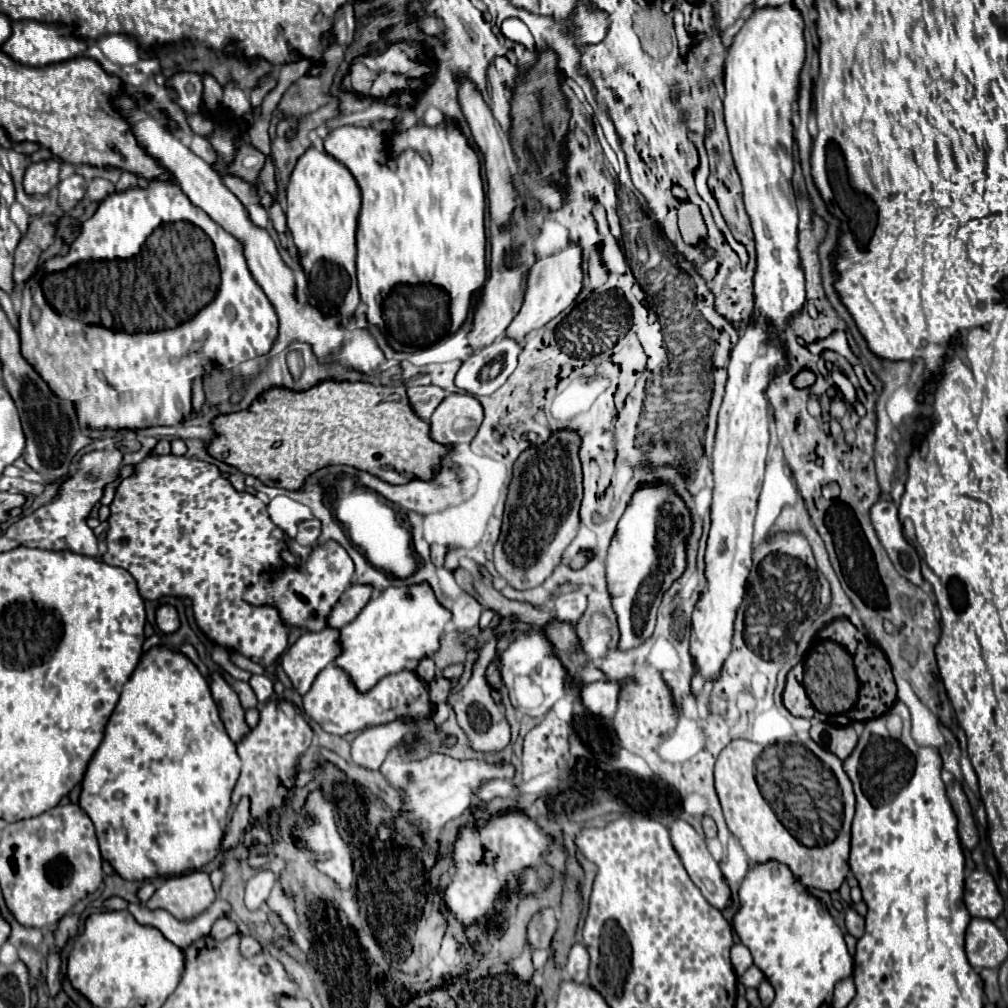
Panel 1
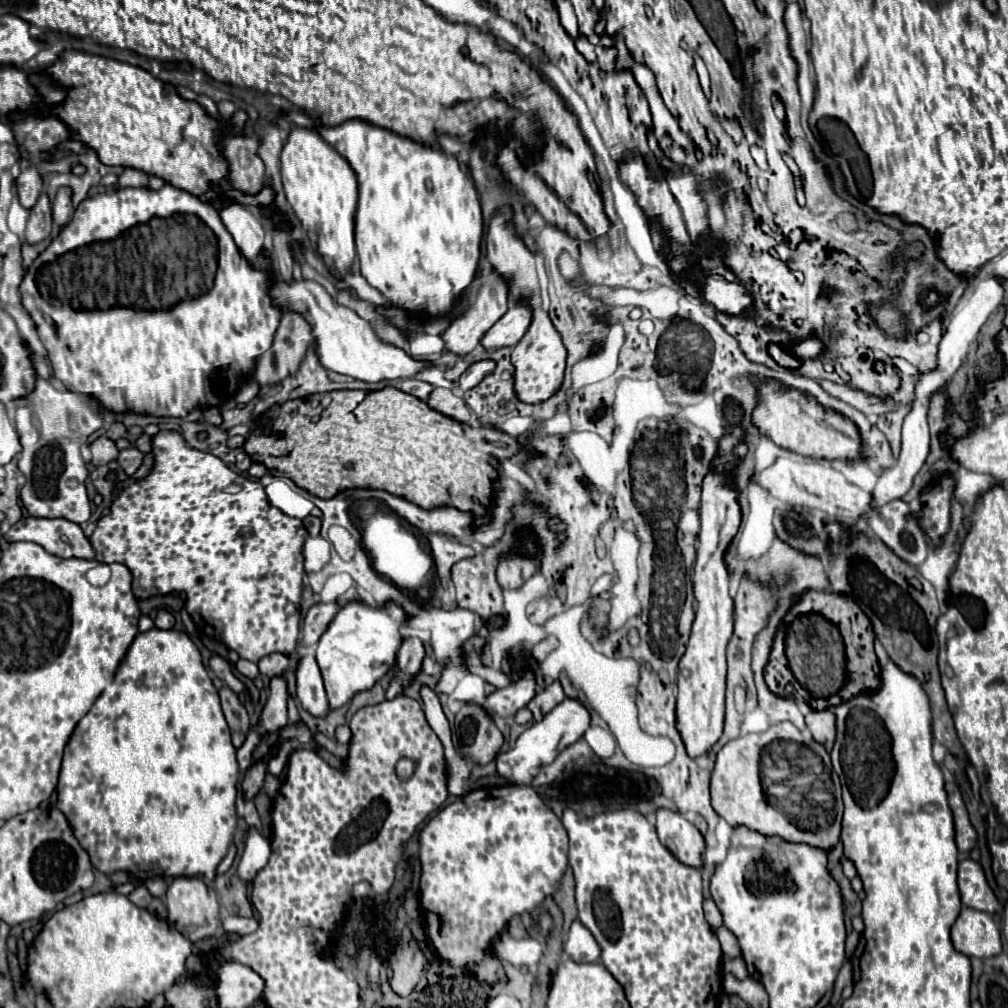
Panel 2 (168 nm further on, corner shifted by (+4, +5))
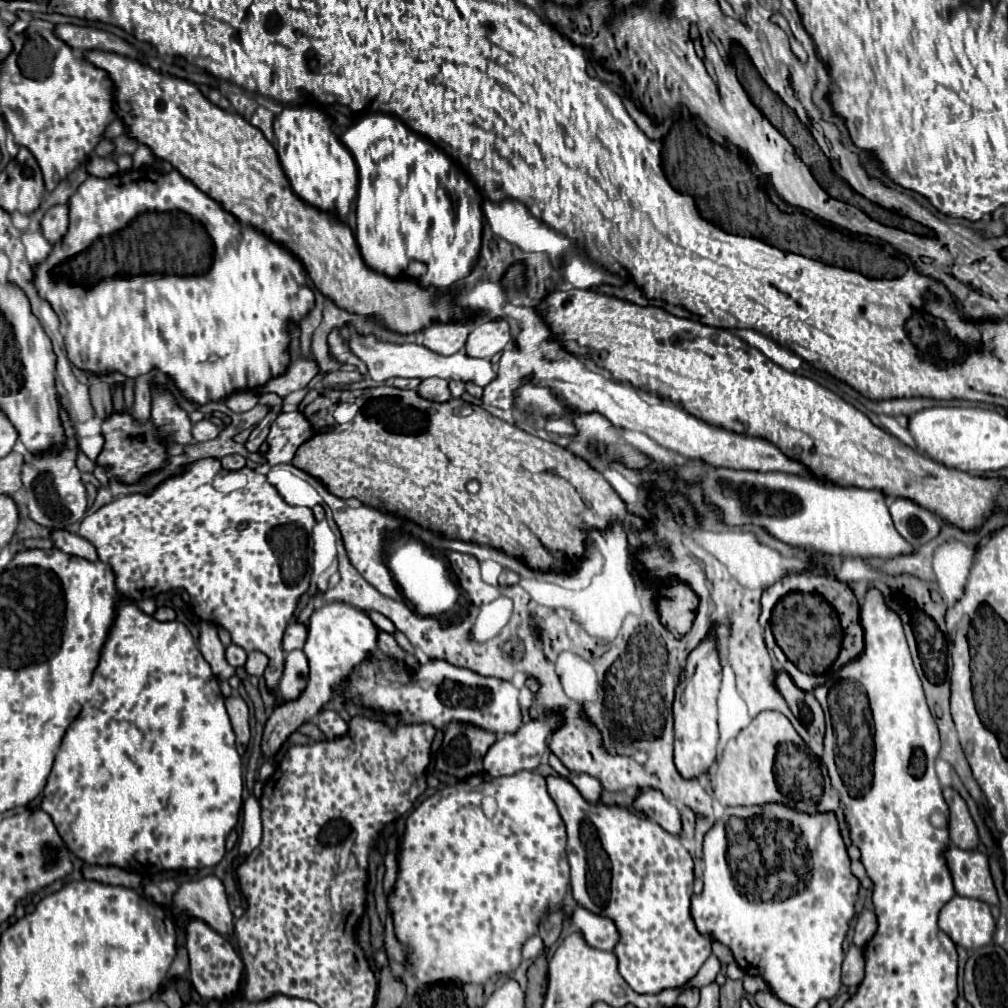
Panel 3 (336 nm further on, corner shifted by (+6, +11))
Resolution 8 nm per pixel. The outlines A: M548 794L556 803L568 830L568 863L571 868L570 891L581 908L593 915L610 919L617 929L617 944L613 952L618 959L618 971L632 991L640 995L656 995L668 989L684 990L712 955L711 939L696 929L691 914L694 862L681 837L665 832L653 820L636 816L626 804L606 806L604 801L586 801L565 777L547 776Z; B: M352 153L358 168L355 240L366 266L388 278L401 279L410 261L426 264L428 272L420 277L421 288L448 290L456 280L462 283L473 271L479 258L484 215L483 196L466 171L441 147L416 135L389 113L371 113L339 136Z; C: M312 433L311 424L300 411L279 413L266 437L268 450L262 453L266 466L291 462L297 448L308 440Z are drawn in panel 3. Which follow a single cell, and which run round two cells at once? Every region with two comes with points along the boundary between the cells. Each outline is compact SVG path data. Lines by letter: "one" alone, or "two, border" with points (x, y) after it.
A: one
B: one
C: one

